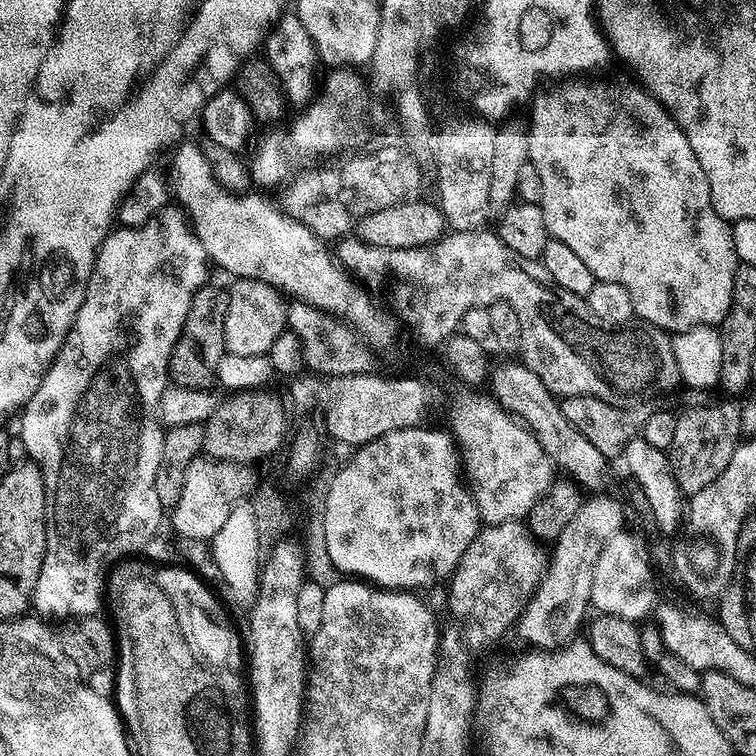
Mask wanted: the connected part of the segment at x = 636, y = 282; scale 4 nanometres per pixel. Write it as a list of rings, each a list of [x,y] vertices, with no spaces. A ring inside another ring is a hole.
[[[584,78],[579,82],[564,82],[553,92],[544,97],[537,97],[532,103],[532,125],[526,128],[528,134],[528,163],[538,170],[538,178],[542,182],[542,198],[540,209],[542,218],[546,218],[546,226],[551,239],[562,242],[562,246],[570,246],[582,262],[594,274],[597,280],[618,282],[618,286],[626,286],[630,294],[630,302],[634,302],[634,313],[643,323],[662,328],[669,334],[686,332],[691,328],[707,328],[720,326],[728,311],[732,309],[732,291],[734,276],[738,267],[732,224],[724,220],[714,210],[714,202],[708,198],[708,185],[702,175],[702,162],[694,160],[694,150],[690,150],[690,142],[686,142],[686,134],[674,122],[674,118],[656,101],[656,97],[643,87],[635,88],[632,84],[603,84],[600,80]]]

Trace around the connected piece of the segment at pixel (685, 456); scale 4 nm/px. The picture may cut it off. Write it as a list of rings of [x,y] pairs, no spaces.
[[[708,404],[705,408],[688,408],[677,415],[674,442],[666,449],[672,474],[681,493],[706,490],[730,466],[734,450],[742,442],[740,408],[735,404]]]

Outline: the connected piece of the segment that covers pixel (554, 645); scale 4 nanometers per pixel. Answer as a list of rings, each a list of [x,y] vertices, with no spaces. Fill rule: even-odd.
[[[596,494],[593,500],[585,499],[580,505],[578,514],[570,518],[570,523],[566,525],[566,530],[556,539],[553,552],[550,552],[550,559],[544,569],[544,576],[540,580],[540,585],[536,592],[528,600],[527,606],[520,613],[520,618],[516,623],[516,631],[519,636],[528,644],[541,644],[541,649],[556,650],[569,643],[577,635],[576,631],[581,631],[585,623],[586,615],[584,611],[589,611],[592,595],[590,586],[594,578],[594,565],[598,563],[598,554],[602,554],[602,546],[607,542],[609,536],[613,535],[621,527],[624,520],[624,512],[620,509],[620,504],[616,500],[611,500],[608,496]]]

